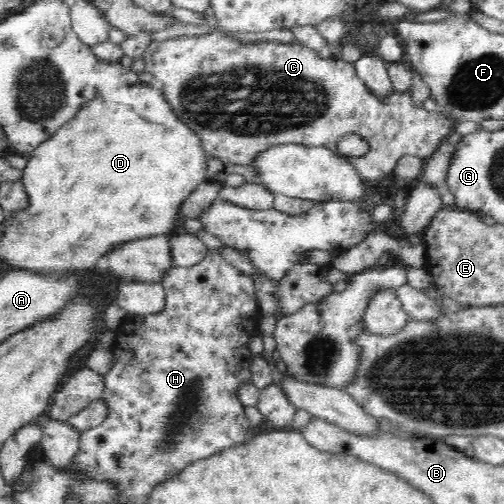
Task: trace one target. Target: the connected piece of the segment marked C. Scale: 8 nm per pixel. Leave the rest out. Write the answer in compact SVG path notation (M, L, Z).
M206 34L202 36L176 36L168 40L152 42L143 52L142 60L144 60L143 70L151 74L158 86L166 104L170 106L172 112L178 117L178 120L185 124L196 136L198 136L200 144L204 152L210 157L216 157L226 164L243 164L250 165L254 160L264 153L265 150L273 146L283 145L286 143L294 143L306 146L323 146L334 153L338 153L338 140L342 136L355 134L368 144L368 150L362 156L348 155L348 160L359 171L360 177L364 180L378 181L387 175L392 174L393 168L397 165L398 160L405 156L413 156L421 159L428 159L442 144L442 140L449 136L449 133L454 130L455 122L447 117L440 110L426 110L421 104L415 104L412 96L409 94L400 94L394 92L386 99L378 99L362 84L358 78L355 66L344 62L339 56L330 58L322 58L317 52L300 42L279 43L274 41L255 41L246 44L234 39L234 37L224 36L222 34Z

